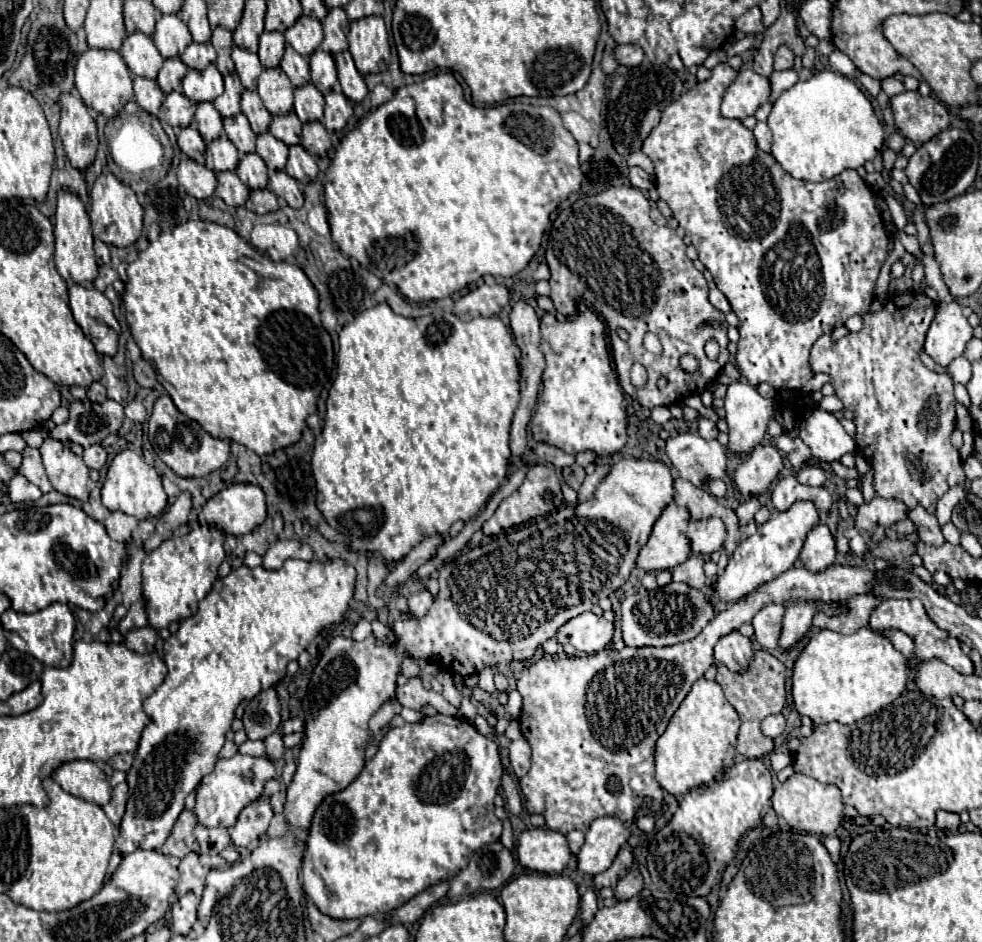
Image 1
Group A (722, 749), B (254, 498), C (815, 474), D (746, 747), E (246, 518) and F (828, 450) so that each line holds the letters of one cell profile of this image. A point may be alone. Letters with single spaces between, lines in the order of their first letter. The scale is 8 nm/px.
A
B E
C
D
F

